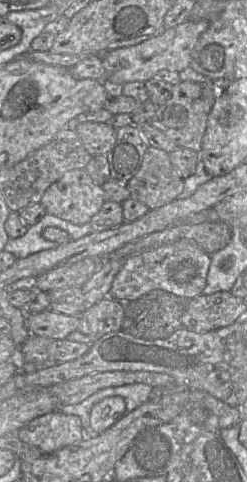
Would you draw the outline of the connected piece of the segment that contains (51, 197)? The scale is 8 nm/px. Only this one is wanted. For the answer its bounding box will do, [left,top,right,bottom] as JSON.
[40,169,105,225]

